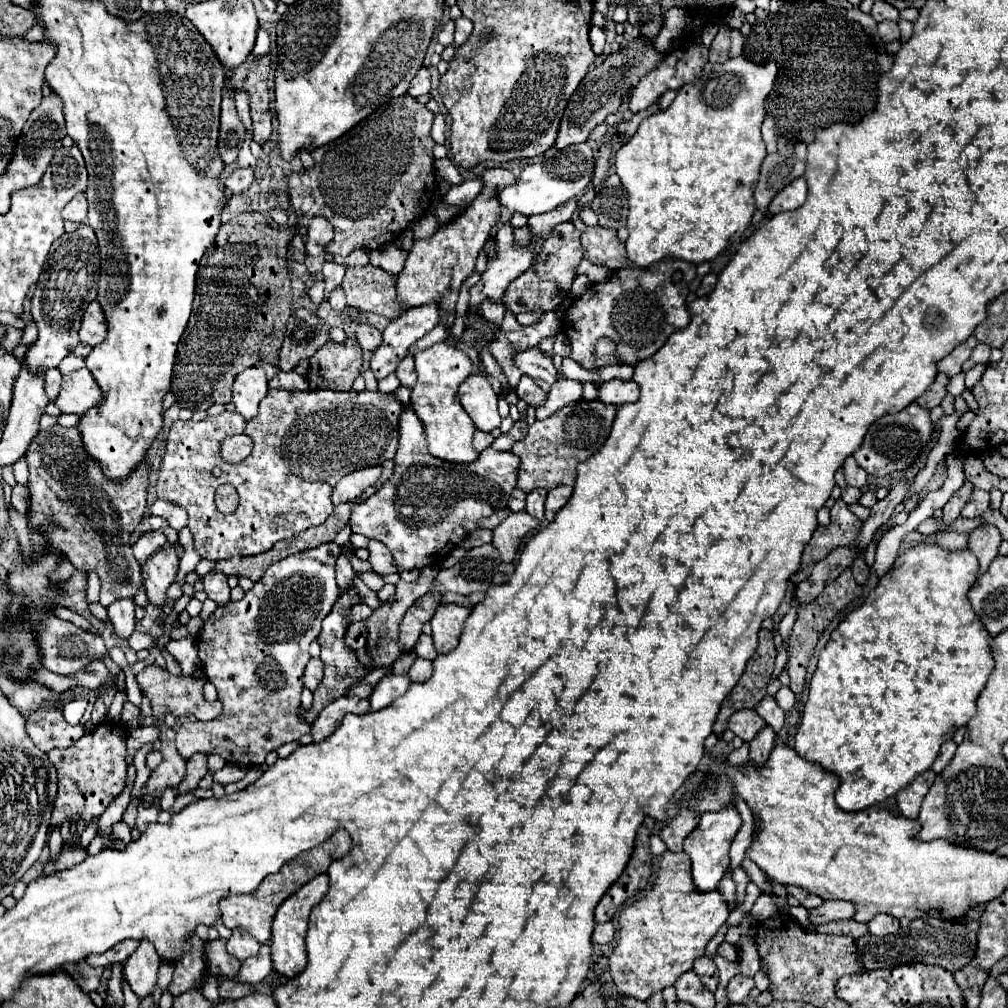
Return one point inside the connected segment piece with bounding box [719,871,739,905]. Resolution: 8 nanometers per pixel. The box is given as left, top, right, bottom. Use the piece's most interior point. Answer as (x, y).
(727, 887)

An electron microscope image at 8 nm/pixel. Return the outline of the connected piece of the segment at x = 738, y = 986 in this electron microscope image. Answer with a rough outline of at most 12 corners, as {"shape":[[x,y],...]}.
{"shape":[[741,973],[729,981],[729,1003],[743,1001],[755,981]]}

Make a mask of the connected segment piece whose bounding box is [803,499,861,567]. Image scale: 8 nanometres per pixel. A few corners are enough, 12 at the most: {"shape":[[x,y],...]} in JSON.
{"shape":[[843,499],[831,509],[833,521],[817,527],[803,551],[805,567],[835,547],[857,539],[861,521]]}

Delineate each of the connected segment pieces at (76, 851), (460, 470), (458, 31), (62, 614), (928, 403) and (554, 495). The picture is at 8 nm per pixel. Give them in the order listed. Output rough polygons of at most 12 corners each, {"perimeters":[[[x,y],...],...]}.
{"perimeters":[[[63,845],[59,859],[49,861],[45,873],[75,867],[87,853],[79,847]],[[415,411],[395,471],[349,524],[399,571],[441,561],[507,507],[519,457],[433,459]],[[465,17],[455,21],[455,43],[457,49],[467,41],[473,31],[473,23]],[[51,607],[51,613],[63,621],[91,629],[85,617],[77,615],[75,611],[61,607]],[[939,373],[917,399],[921,407],[937,407],[947,393],[949,377]],[[555,487],[545,503],[545,519],[555,513],[569,501],[573,487]]]}

